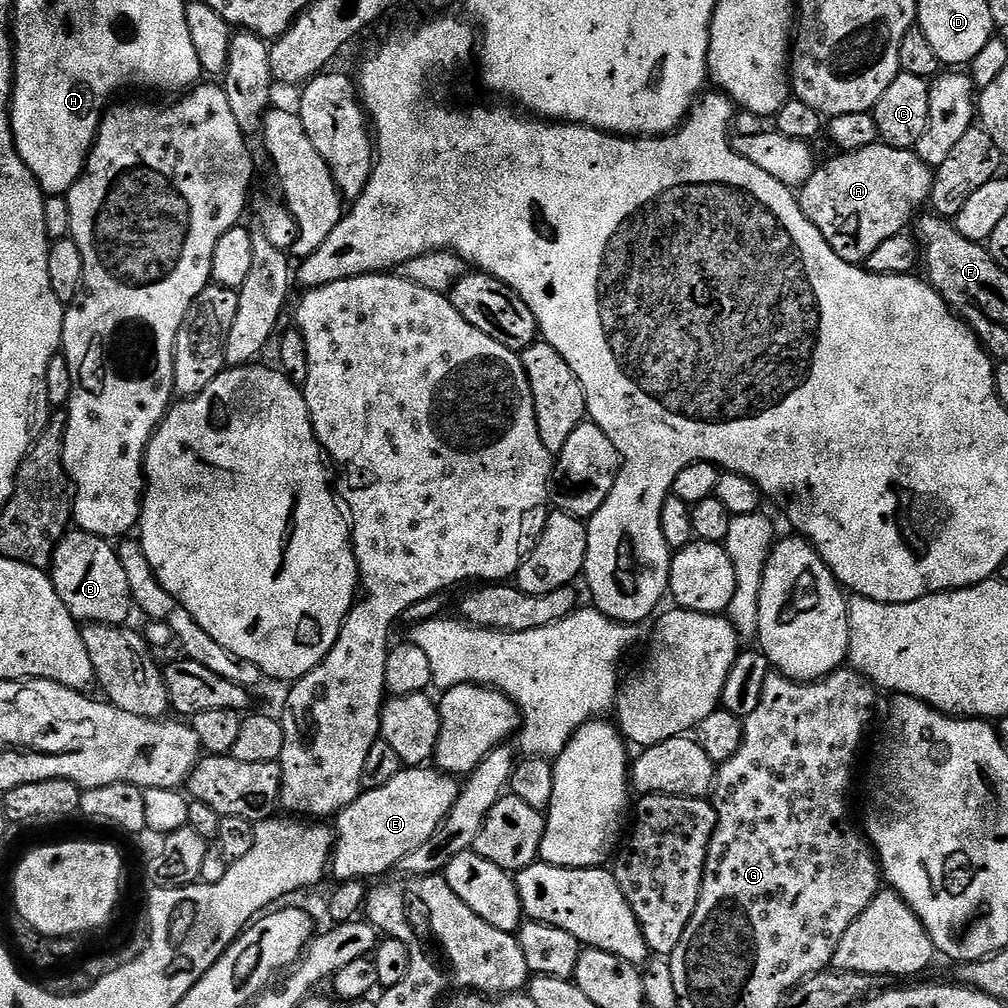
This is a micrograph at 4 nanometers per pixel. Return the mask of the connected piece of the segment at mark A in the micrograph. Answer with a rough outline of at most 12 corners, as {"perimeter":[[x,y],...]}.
{"perimeter":[[877,142],[823,161],[800,209],[863,265],[931,201],[933,168]]}

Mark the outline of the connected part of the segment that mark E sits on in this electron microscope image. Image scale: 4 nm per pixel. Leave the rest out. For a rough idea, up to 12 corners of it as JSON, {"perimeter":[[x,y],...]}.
{"perimeter":[[408,766],[335,817],[330,872],[395,869],[440,829],[457,777]]}

